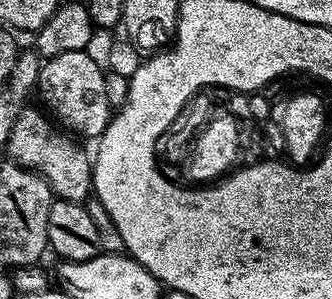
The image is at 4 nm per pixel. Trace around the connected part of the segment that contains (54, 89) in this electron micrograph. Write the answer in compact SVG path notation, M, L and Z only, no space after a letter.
M76 51L59 53L59 57L44 60L37 78L36 90L39 95L41 91L42 101L50 107L48 110L55 116L58 124L64 125L74 136L86 135L93 141L107 129L111 108L107 101L105 71L102 64L97 64L91 56L89 51Z

